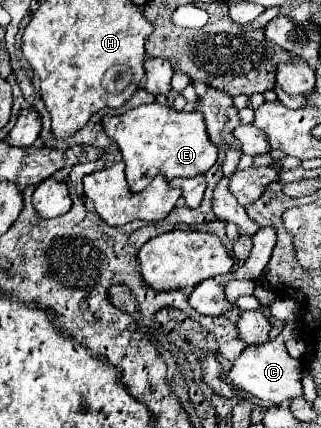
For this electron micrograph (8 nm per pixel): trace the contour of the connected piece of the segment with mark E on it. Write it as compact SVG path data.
M144 104L120 116L104 116L102 126L120 146L122 160L126 162L126 180L132 192L144 190L158 174L166 180L192 178L216 164L218 148L210 142L204 118L198 110L176 112L168 106Z

